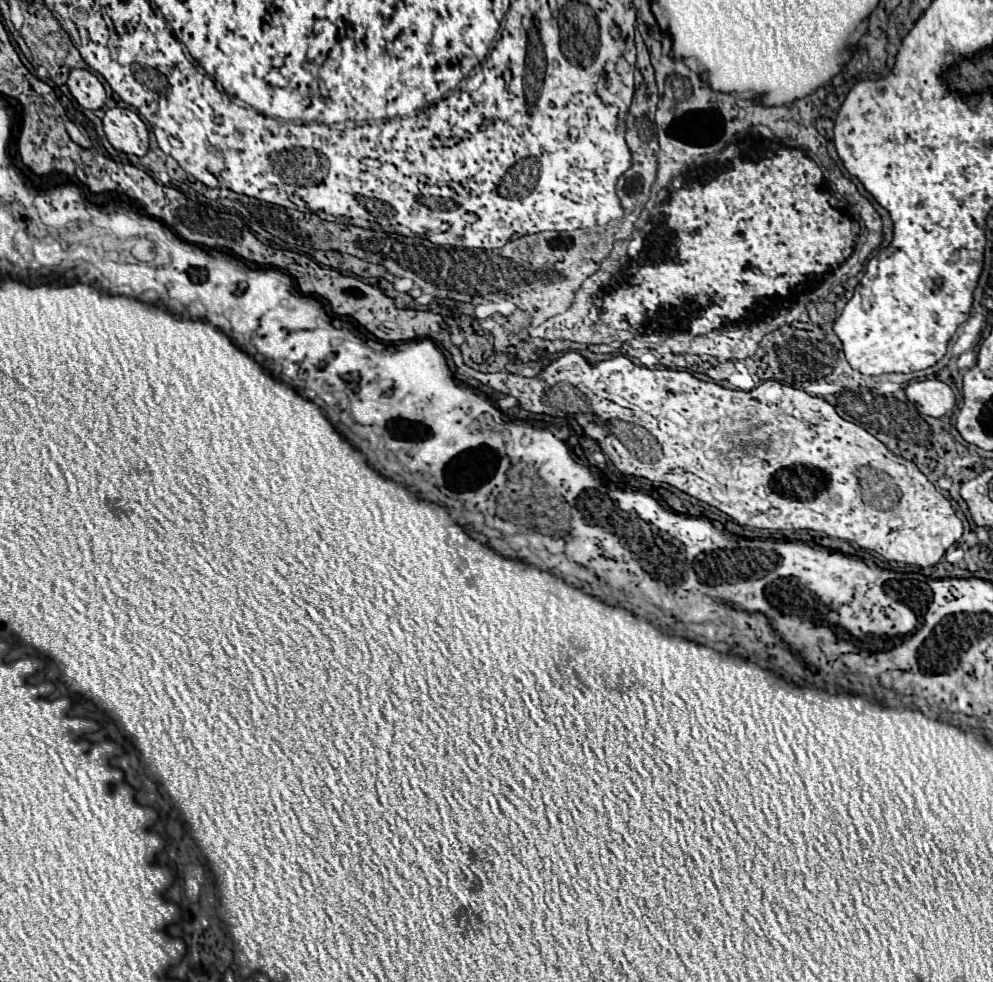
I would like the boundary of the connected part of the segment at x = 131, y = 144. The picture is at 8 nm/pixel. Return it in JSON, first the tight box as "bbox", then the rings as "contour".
{"bbox":[104,108,148,156],"contour":[[[128,108],[106,110],[104,132],[118,152],[134,156],[144,156],[148,152],[148,128],[140,116]]]}

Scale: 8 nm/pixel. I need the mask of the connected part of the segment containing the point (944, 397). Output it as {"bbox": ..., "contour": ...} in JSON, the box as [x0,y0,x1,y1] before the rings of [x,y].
{"bbox":[906,380,956,418],"contour":[[[922,380],[922,382],[912,382],[906,388],[906,396],[914,406],[918,408],[920,414],[940,418],[946,412],[950,412],[956,404],[954,392],[950,386],[946,386],[940,380]]]}

